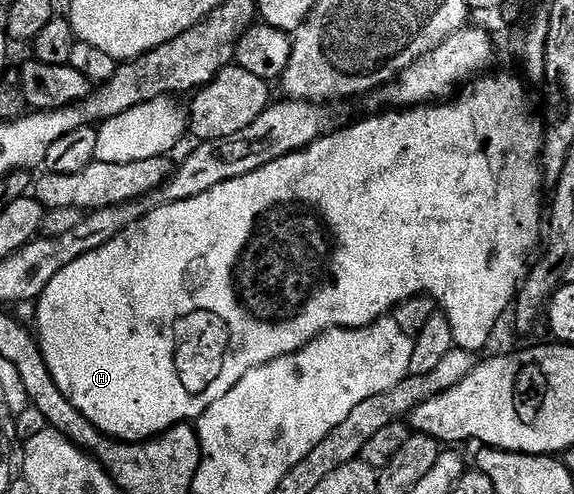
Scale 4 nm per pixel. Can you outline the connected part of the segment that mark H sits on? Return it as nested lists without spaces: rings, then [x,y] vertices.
[[[488,72],[483,76],[473,77],[470,84],[465,85],[455,95],[454,103],[456,102],[456,106],[448,106],[452,104],[425,104],[407,108],[388,108],[380,112],[384,114],[376,114],[373,118],[364,118],[361,122],[354,123],[353,126],[344,126],[341,130],[339,128],[333,129],[325,134],[323,138],[318,139],[317,142],[309,144],[305,150],[296,150],[292,154],[282,156],[278,160],[274,160],[270,164],[266,164],[262,168],[258,168],[241,178],[226,180],[222,184],[218,184],[210,192],[202,192],[202,196],[194,196],[190,200],[182,200],[181,202],[166,202],[157,205],[156,209],[151,210],[146,217],[139,218],[137,222],[127,226],[121,234],[114,236],[114,240],[110,240],[110,244],[106,244],[102,248],[98,248],[94,252],[74,260],[74,264],[66,264],[66,268],[62,268],[62,272],[58,272],[58,276],[54,276],[54,280],[50,280],[50,284],[46,284],[46,288],[40,294],[36,303],[36,319],[34,321],[34,330],[38,335],[40,351],[46,360],[46,368],[50,368],[50,376],[54,380],[54,384],[58,384],[62,396],[66,396],[66,400],[70,400],[70,404],[74,404],[74,408],[78,408],[78,412],[82,412],[82,416],[86,416],[86,420],[90,420],[90,424],[94,424],[94,428],[101,430],[107,438],[114,438],[118,442],[146,442],[149,438],[162,435],[174,426],[200,418],[202,412],[206,412],[206,408],[210,408],[210,404],[214,404],[214,400],[222,400],[222,396],[226,396],[226,392],[230,392],[230,388],[234,388],[234,384],[238,384],[238,380],[242,380],[242,376],[246,376],[246,372],[250,372],[262,364],[270,364],[282,356],[290,356],[294,352],[298,352],[306,344],[313,342],[319,334],[324,334],[328,330],[357,330],[363,326],[369,326],[371,322],[377,322],[379,318],[383,318],[389,312],[395,310],[399,302],[404,302],[407,298],[417,296],[431,298],[442,311],[444,319],[448,321],[452,329],[452,341],[455,349],[480,352],[480,349],[491,340],[492,333],[495,332],[496,325],[500,322],[500,317],[507,310],[509,313],[516,291],[519,290],[521,281],[529,269],[530,259],[533,257],[532,249],[535,248],[536,241],[538,241],[538,246],[542,238],[542,216],[540,220],[542,171],[540,168],[540,155],[544,149],[544,131],[546,126],[542,121],[541,115],[539,118],[532,111],[532,98],[528,95],[527,90],[529,87],[519,73],[516,73],[517,75],[492,73]]]

